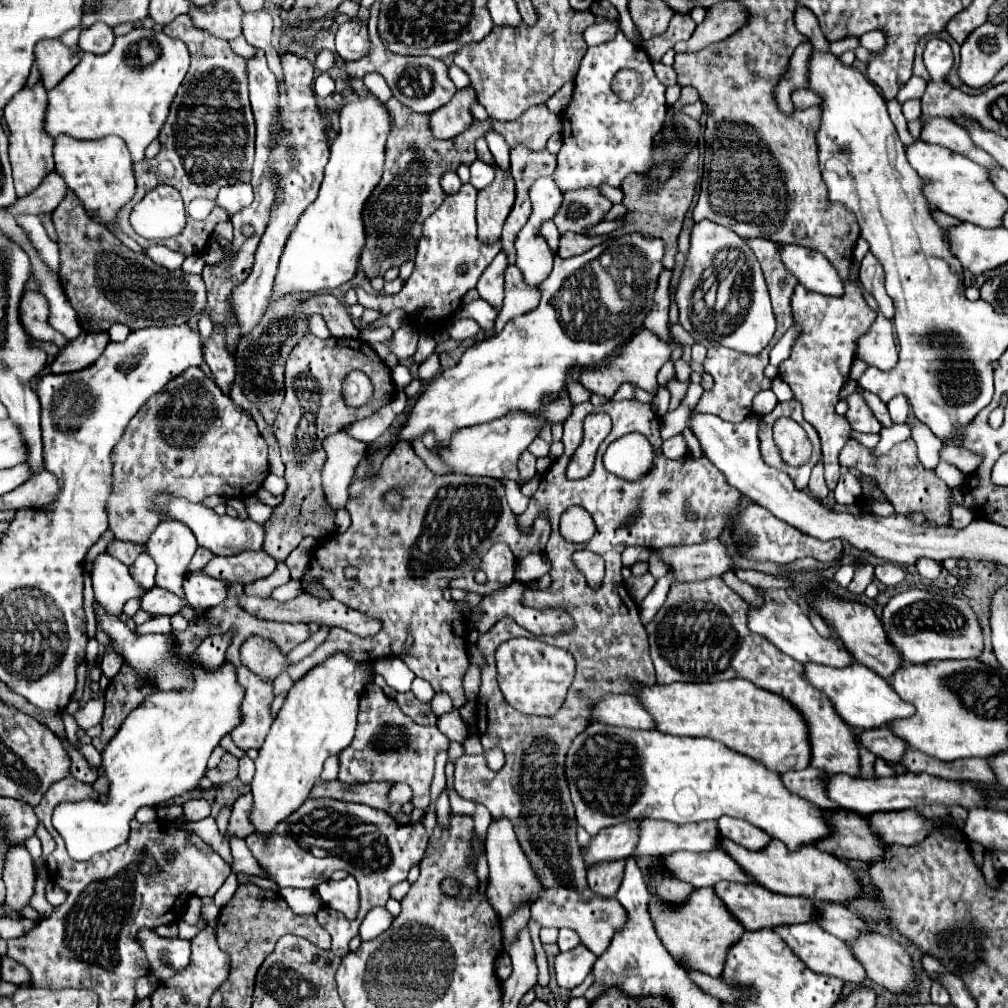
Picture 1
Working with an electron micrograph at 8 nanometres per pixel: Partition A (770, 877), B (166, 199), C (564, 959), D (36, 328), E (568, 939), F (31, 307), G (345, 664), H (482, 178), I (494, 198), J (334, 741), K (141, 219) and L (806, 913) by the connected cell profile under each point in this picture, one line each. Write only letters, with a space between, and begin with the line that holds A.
A
B K
C
D F
E
G J
H
I
L

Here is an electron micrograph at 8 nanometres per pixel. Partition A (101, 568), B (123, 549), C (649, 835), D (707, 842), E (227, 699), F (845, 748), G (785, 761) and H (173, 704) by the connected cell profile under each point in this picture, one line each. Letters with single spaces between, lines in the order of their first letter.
A
B
C D
E H
F
G

